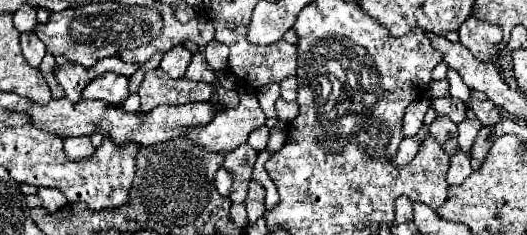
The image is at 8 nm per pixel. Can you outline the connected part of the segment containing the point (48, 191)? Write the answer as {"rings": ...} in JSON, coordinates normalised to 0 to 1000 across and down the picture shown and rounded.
{"rings":[[[74,796],[70,830],[78,838],[82,855],[82,889],[93,889],[93,898],[108,898],[112,881],[120,881],[127,864],[123,830],[112,813],[112,804],[97,804],[97,796]]]}

